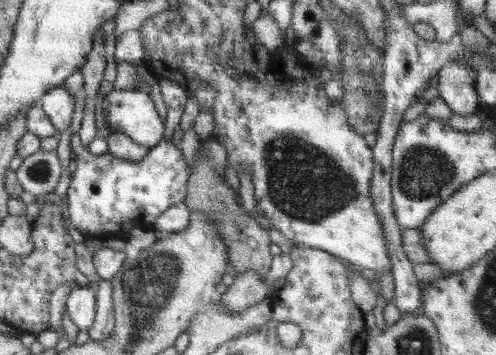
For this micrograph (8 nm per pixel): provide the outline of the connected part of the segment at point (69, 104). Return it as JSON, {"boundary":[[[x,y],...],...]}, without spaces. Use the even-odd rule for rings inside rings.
{"boundary":[[[60,86],[46,91],[46,94],[38,100],[38,104],[56,126],[58,133],[69,129],[76,105],[73,94],[66,88]]]}

